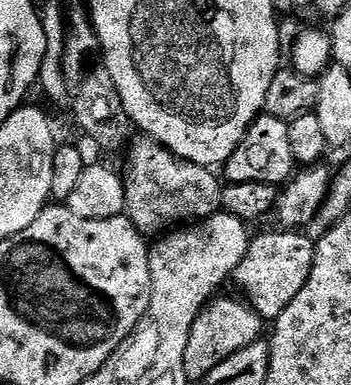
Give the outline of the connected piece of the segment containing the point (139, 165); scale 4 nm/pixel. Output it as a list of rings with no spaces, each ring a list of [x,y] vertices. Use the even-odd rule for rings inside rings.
[[[144,134],[138,137],[124,153],[123,179],[126,190],[125,212],[142,234],[153,238],[178,226],[205,220],[221,208],[223,184],[212,176],[214,173],[210,169],[179,158],[158,140],[150,140]]]

